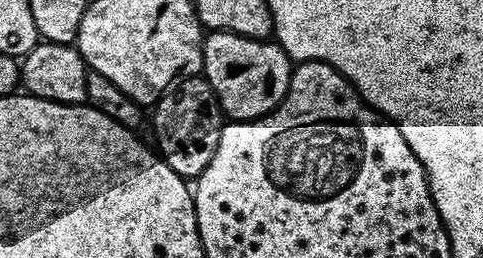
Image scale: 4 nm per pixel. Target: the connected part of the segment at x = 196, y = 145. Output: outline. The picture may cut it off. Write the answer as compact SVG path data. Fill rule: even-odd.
M201 74L179 78L158 98L158 102L153 104L152 111L158 154L177 175L187 181L197 180L199 173L208 165L208 161L212 161L212 153L216 153L216 145L220 141L220 133L224 126L224 112L222 106L218 104L212 85L208 85L208 81Z

